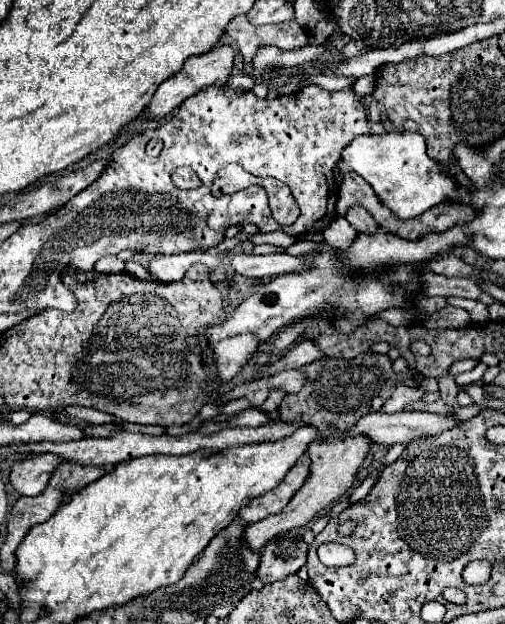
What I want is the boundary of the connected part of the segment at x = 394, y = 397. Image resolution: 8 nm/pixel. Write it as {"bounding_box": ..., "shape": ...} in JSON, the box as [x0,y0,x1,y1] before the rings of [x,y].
{"bounding_box":[380,383,425,413],"shape":[[[400,383],[400,385],[394,389],[394,393],[390,395],[390,399],[382,405],[380,411],[382,411],[382,413],[398,413],[398,411],[404,409],[404,405],[418,401],[424,394],[425,391],[421,387],[410,388]]]}

